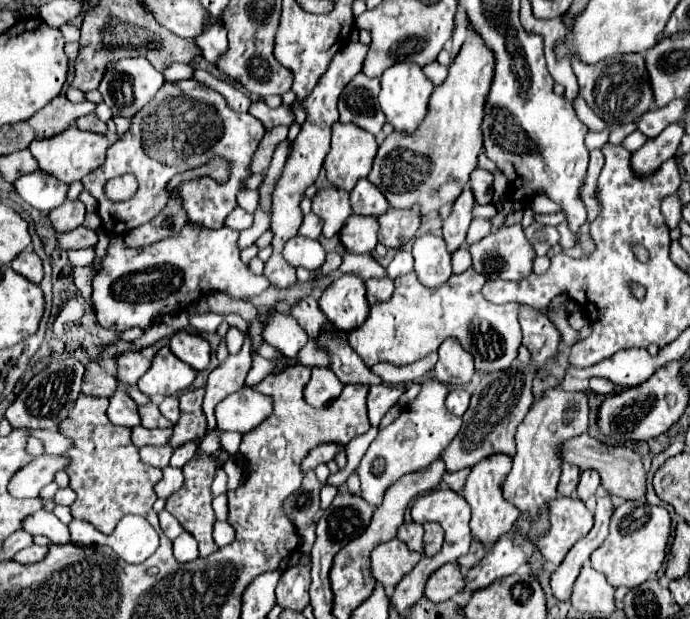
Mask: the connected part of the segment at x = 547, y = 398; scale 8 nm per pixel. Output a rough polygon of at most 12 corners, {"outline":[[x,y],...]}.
{"outline":[[549,388],[517,428],[503,492],[547,532],[561,446],[587,432],[585,392]]}

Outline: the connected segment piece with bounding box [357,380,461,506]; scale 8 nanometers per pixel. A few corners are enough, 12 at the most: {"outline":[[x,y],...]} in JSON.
{"outline":[[447,386],[417,398],[379,430],[357,468],[361,496],[379,506],[401,476],[425,470],[461,418]]}

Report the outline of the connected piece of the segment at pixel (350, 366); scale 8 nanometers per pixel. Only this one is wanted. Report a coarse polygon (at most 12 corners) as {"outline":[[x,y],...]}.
{"outline":[[321,332],[317,346],[343,384],[381,384],[381,376],[335,332]]}

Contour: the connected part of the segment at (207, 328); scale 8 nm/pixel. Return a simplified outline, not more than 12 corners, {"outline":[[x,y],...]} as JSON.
{"outline":[[195,314],[189,318],[197,332],[215,332],[221,314]]}

